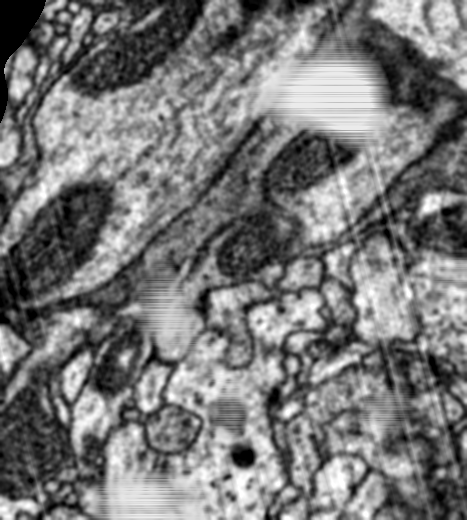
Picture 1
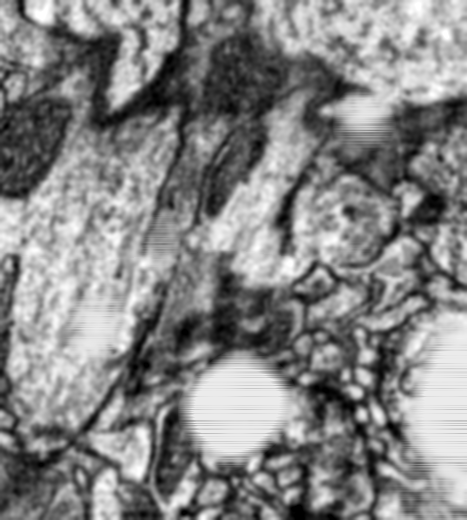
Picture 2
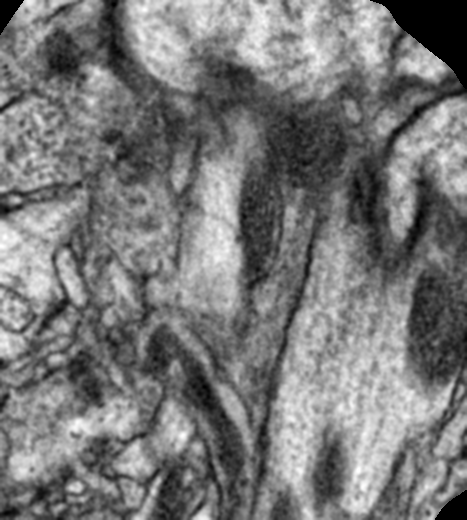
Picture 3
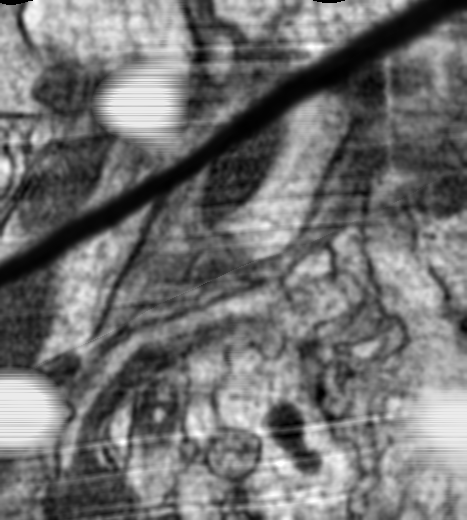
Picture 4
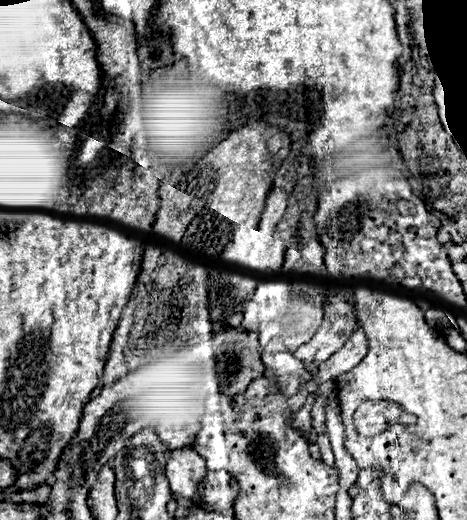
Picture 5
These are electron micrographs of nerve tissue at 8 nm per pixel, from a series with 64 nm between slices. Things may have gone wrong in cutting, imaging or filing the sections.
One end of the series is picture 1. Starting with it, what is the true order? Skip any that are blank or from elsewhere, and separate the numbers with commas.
1, 4, 5, 3, 2

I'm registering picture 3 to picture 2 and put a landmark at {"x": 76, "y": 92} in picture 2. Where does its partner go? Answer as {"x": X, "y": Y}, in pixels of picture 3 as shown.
{"x": 428, "y": 269}

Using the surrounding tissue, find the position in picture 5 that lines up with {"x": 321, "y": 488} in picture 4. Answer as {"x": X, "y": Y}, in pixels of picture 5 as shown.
{"x": 305, "y": 509}

